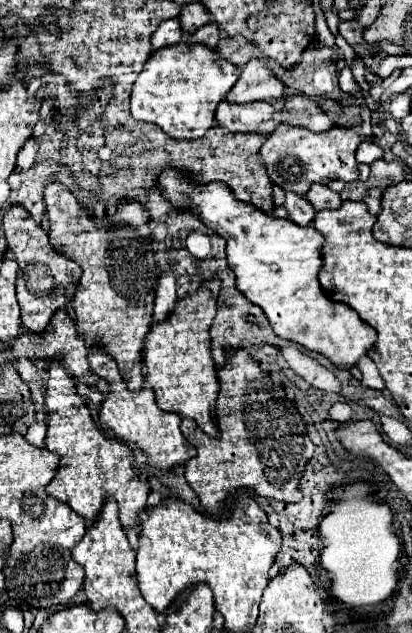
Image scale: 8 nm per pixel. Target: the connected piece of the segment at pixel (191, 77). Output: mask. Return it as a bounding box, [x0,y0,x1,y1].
[131,43,239,139]

